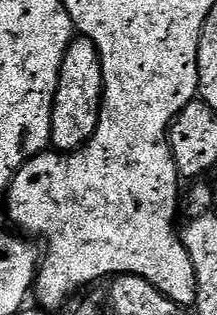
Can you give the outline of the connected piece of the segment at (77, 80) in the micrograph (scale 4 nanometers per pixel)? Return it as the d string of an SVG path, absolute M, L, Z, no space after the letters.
M75 37L70 41L57 82L57 92L53 98L51 117L52 150L59 152L77 151L89 142L95 133L101 116L101 100L105 97L105 73L107 67L99 49L90 39Z

